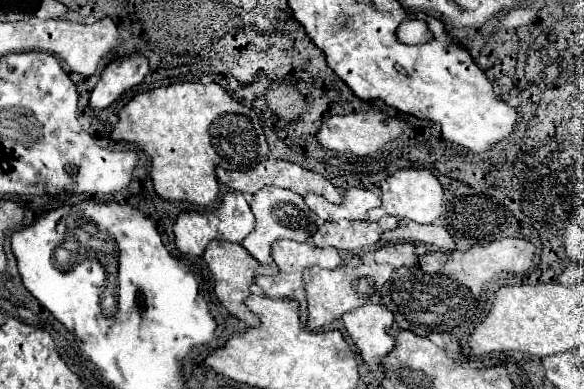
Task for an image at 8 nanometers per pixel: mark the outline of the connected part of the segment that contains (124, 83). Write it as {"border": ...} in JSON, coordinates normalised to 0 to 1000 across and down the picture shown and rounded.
{"border":[[[221,141],[200,157],[190,157],[176,188],[163,229],[156,234],[156,280],[183,280],[207,239],[238,219],[255,183],[255,162],[245,141]]]}

